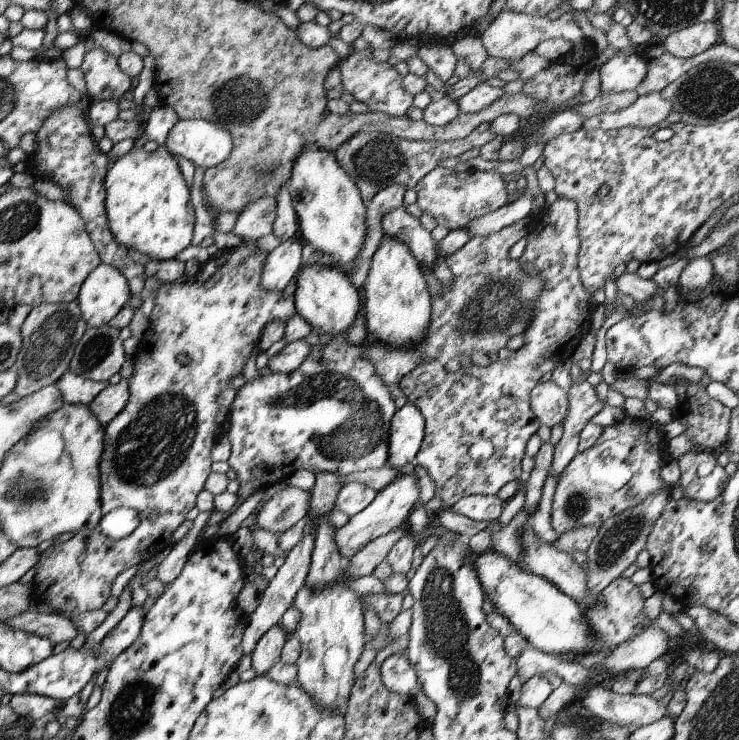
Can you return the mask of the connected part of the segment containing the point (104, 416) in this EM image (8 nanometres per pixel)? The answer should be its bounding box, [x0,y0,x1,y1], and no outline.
[89,378,129,428]

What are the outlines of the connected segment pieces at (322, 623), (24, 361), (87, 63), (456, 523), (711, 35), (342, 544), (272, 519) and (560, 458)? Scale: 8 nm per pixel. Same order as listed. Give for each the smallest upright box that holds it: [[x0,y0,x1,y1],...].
[[293,572,365,716],[13,300,87,398],[81,48,131,102],[431,508,531,570],[663,22,719,58],[335,466,419,562],[257,488,311,534],[549,382,603,476]]

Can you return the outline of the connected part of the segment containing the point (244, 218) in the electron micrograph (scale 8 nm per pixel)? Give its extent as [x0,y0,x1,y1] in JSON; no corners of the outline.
[233,196,277,242]

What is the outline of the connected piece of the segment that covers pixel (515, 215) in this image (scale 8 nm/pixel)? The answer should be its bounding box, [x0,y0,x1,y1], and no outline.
[461,190,533,238]

